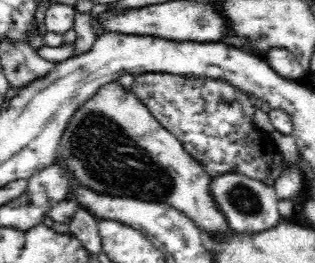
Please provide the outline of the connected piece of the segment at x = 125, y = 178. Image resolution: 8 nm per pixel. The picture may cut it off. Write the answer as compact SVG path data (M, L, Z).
M116 81L101 85L99 91L73 113L57 153L65 158L65 163L83 185L99 193L171 205L194 221L205 236L208 234L211 238L219 238L223 233L232 231L225 214L221 214L211 194L212 177L200 162L185 151L181 142L161 125L134 92L127 91Z

